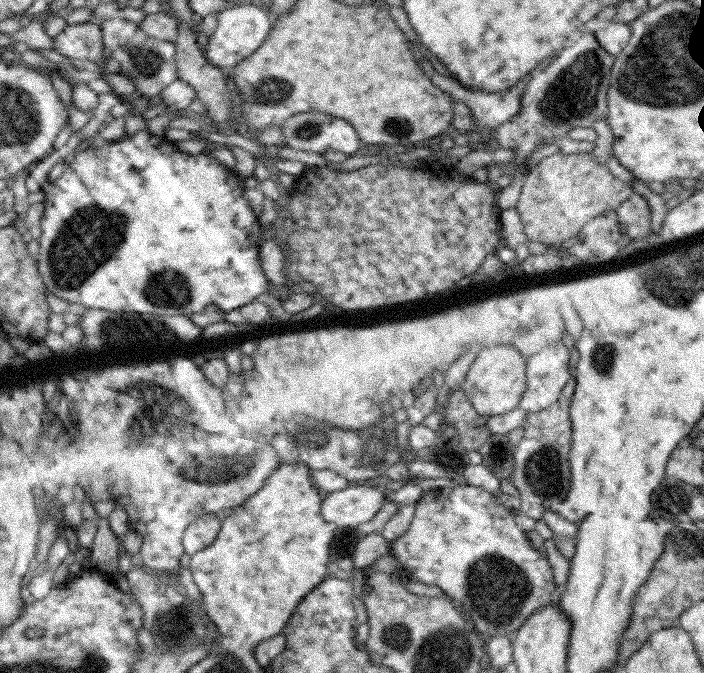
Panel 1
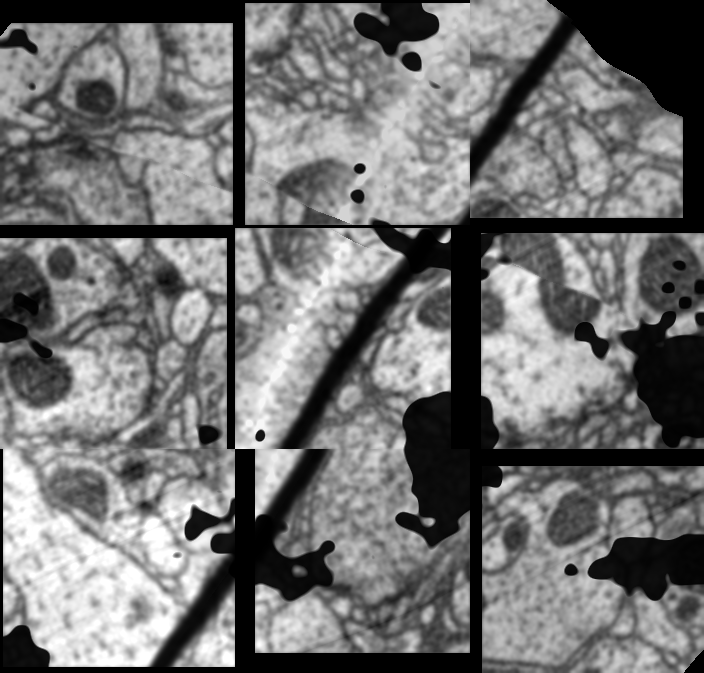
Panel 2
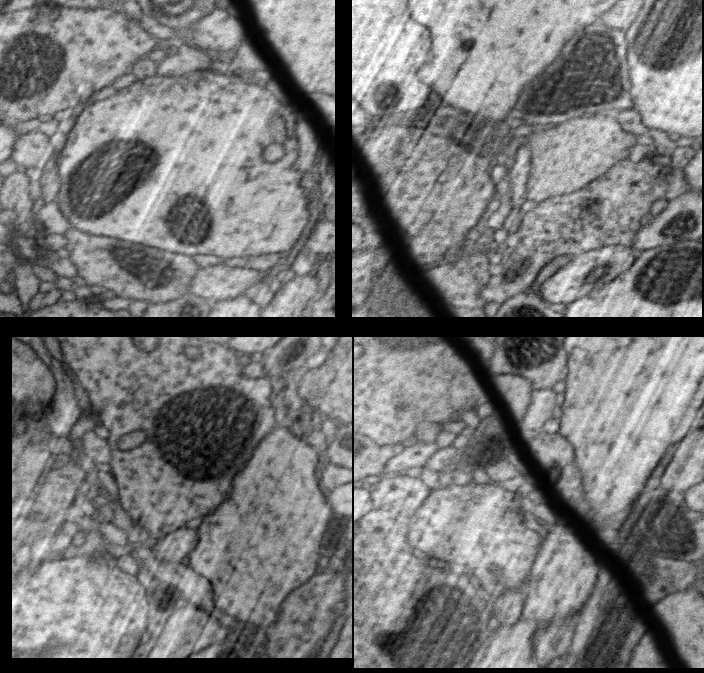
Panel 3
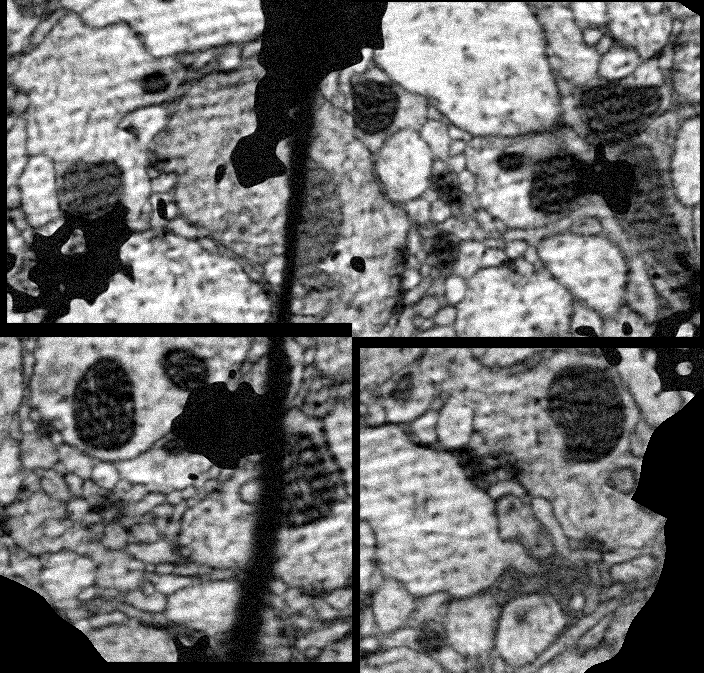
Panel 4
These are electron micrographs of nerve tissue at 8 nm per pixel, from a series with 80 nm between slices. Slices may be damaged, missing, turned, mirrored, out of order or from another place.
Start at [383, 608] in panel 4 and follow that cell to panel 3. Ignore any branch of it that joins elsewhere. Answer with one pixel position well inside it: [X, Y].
[174, 547]

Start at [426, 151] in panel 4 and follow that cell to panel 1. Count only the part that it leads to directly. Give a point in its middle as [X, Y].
[494, 385]

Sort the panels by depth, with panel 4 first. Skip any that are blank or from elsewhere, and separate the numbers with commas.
4, 3, 2, 1

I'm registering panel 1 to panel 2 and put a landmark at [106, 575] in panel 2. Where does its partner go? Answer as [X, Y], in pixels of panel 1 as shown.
[601, 399]

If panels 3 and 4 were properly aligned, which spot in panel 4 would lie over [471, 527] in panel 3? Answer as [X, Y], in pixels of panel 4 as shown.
[503, 316]

